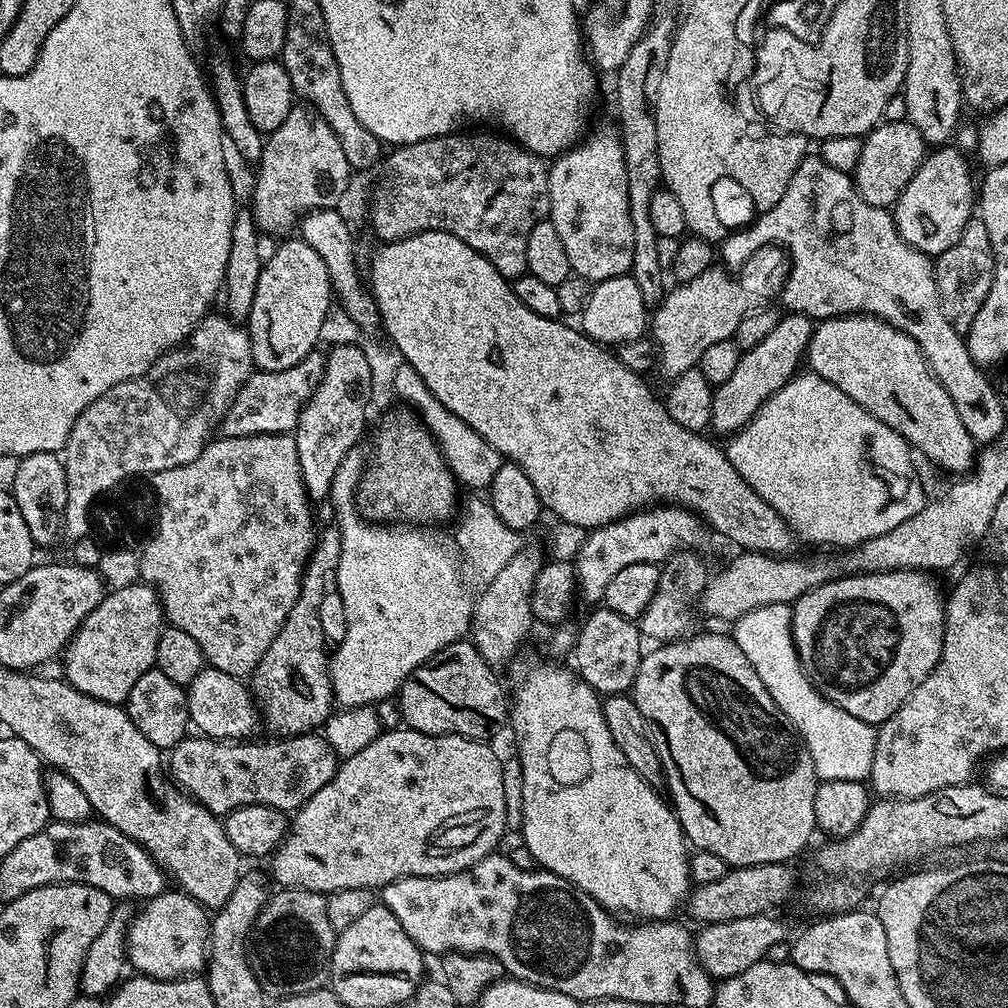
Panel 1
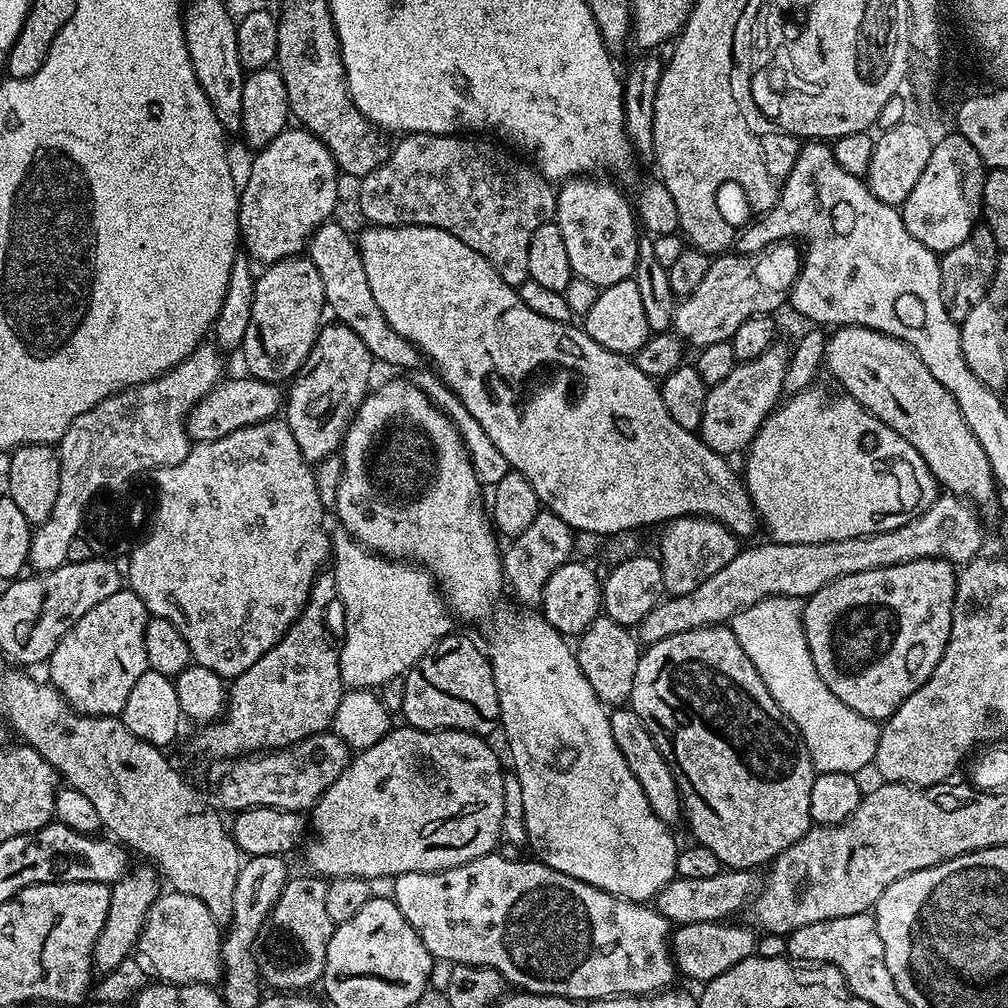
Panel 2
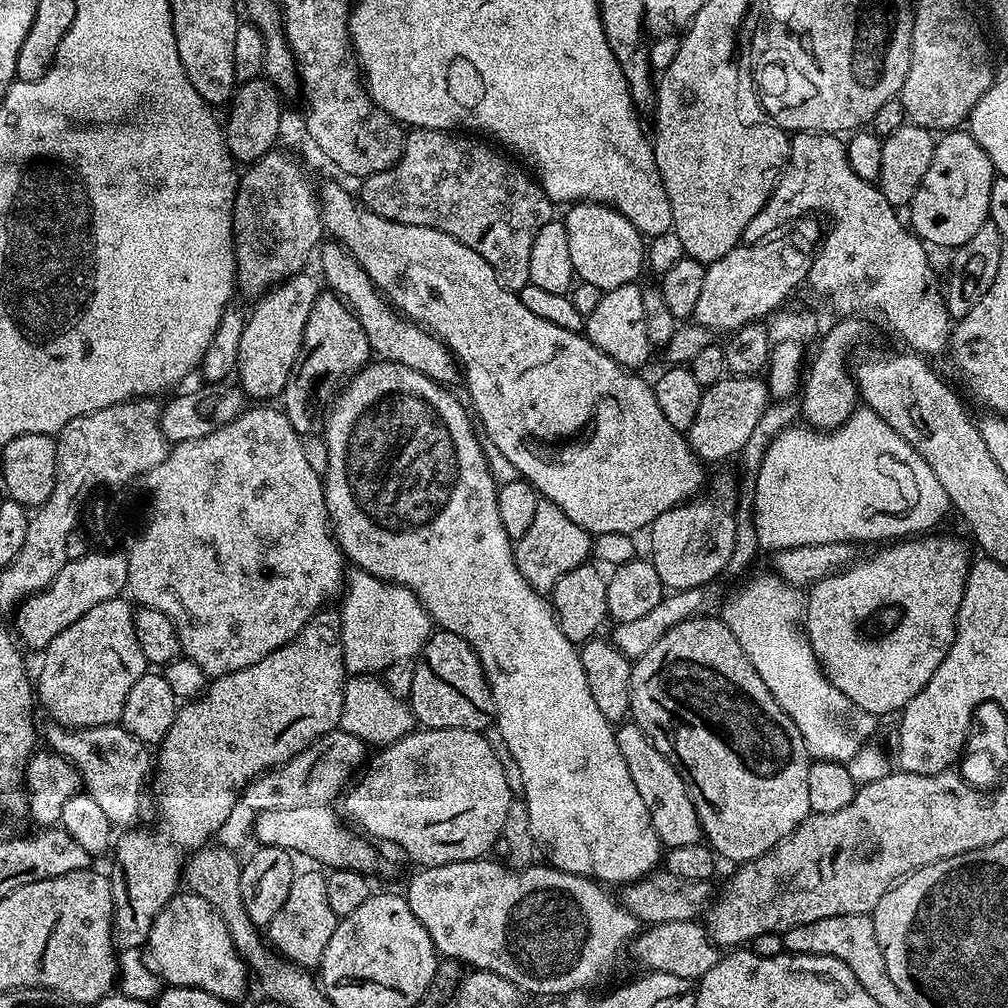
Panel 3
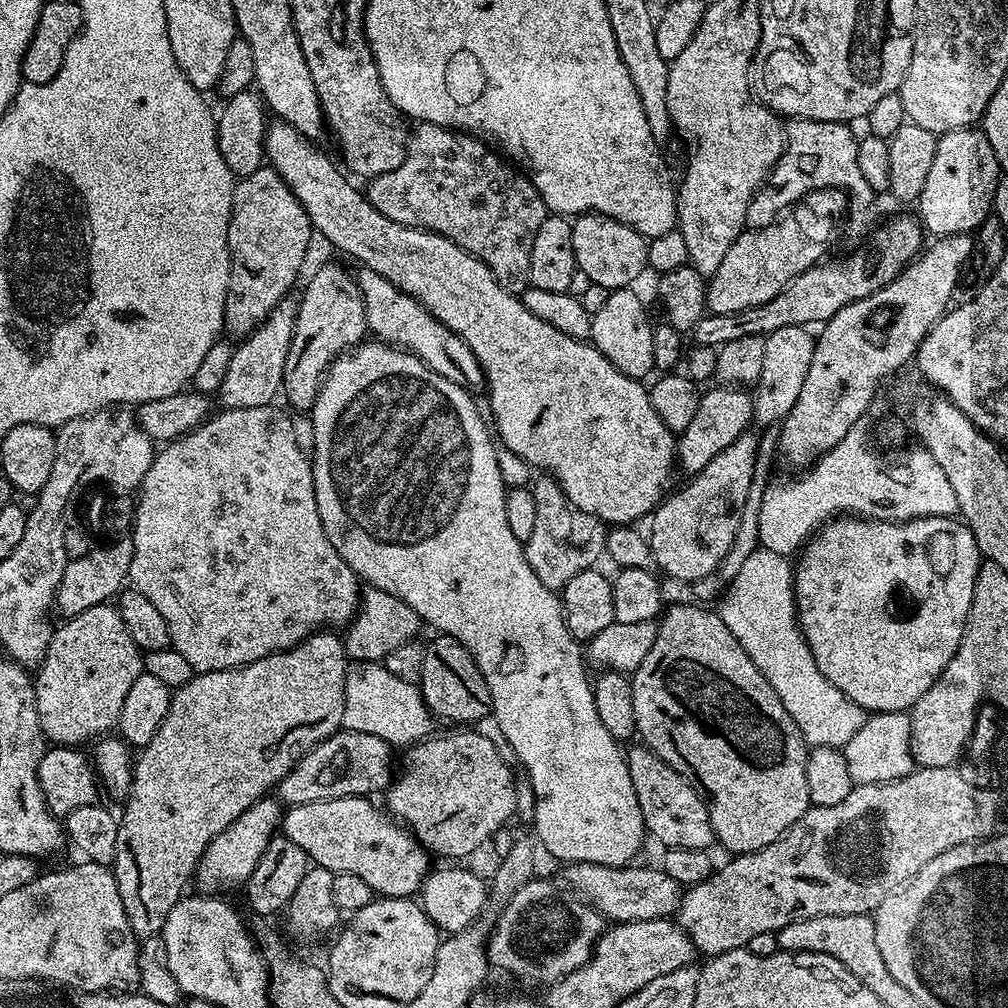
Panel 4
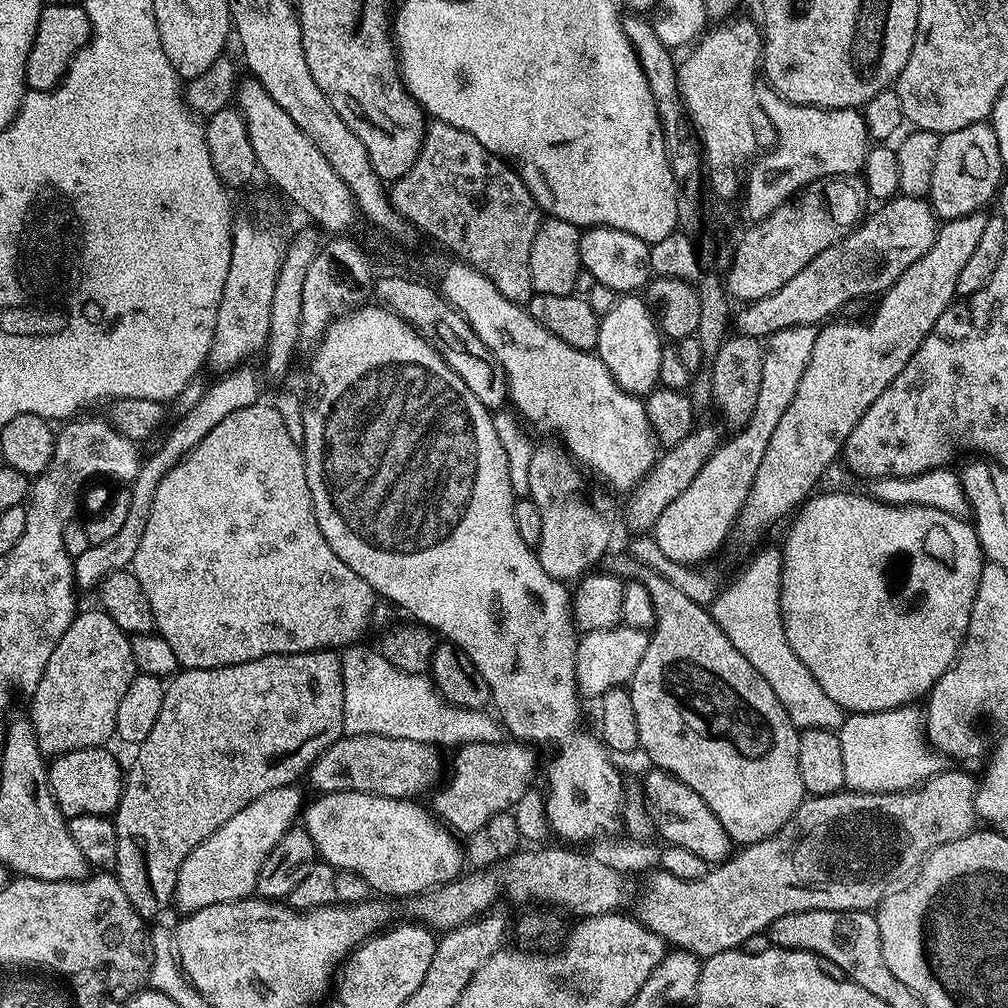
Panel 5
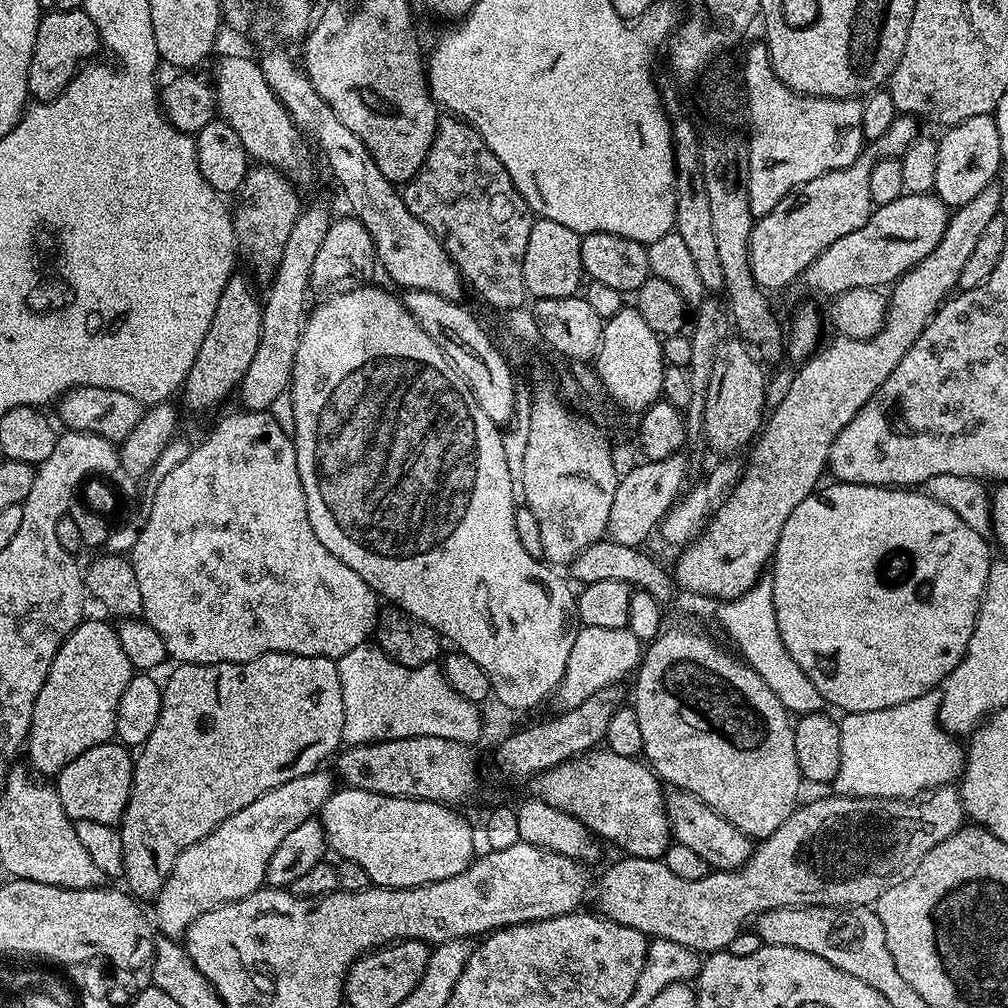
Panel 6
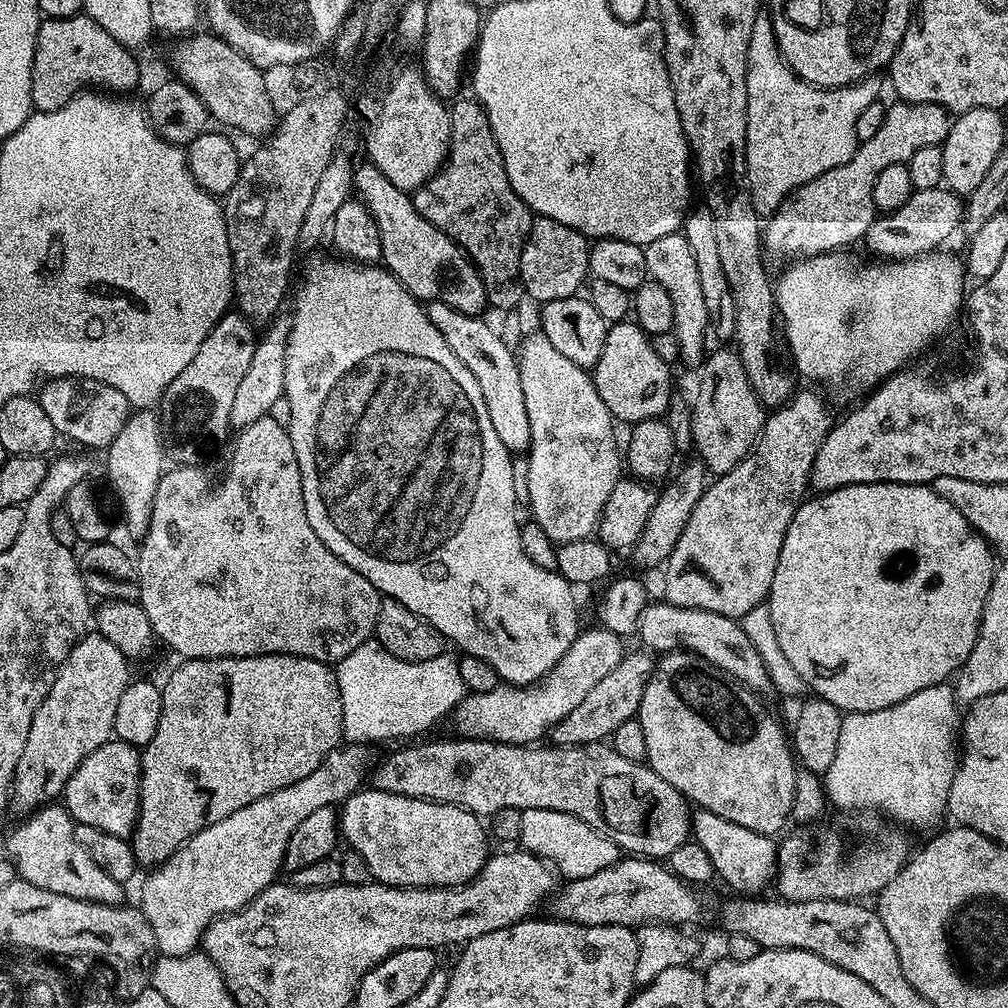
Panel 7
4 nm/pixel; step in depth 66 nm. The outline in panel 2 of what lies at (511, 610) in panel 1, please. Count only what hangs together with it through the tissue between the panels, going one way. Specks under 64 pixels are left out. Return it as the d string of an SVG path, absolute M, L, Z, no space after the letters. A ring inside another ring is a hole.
M541 510L538 518L534 518L534 523L526 529L526 534L518 534L509 544L512 545L509 548L505 547L502 552L507 587L511 595L512 592L516 595L516 600L520 603L517 605L539 605L550 574L554 574L558 566L573 559L576 547L574 529L562 522L562 518L558 518L553 512Z

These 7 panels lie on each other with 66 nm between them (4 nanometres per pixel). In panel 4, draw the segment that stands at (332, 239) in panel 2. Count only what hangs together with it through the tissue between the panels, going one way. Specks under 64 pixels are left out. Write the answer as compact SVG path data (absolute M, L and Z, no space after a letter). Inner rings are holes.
M361 267L355 273L354 279L357 287L360 288L362 302L366 310L366 322L368 332L377 341L391 344L405 352L413 352L416 357L430 370L442 374L442 378L450 378L450 382L462 384L469 390L483 389L486 384L486 377L483 368L480 367L478 358L442 322L438 322L414 298L407 296L398 290L392 282L382 278L382 274L374 274L374 270Z

